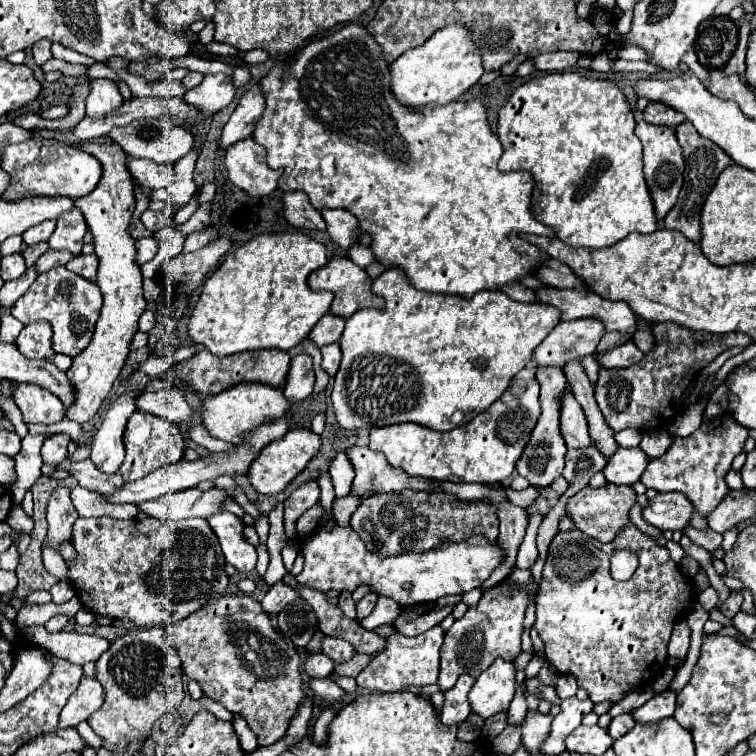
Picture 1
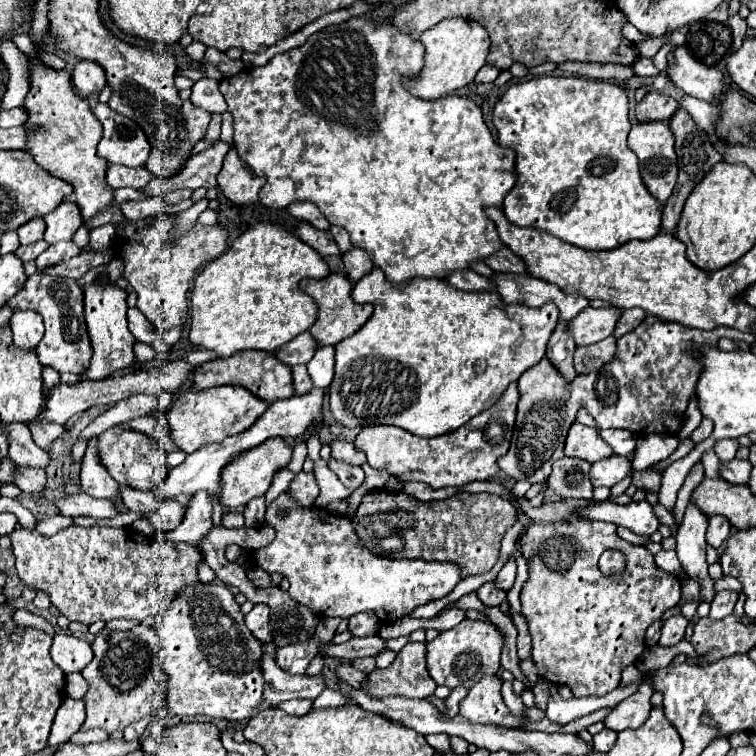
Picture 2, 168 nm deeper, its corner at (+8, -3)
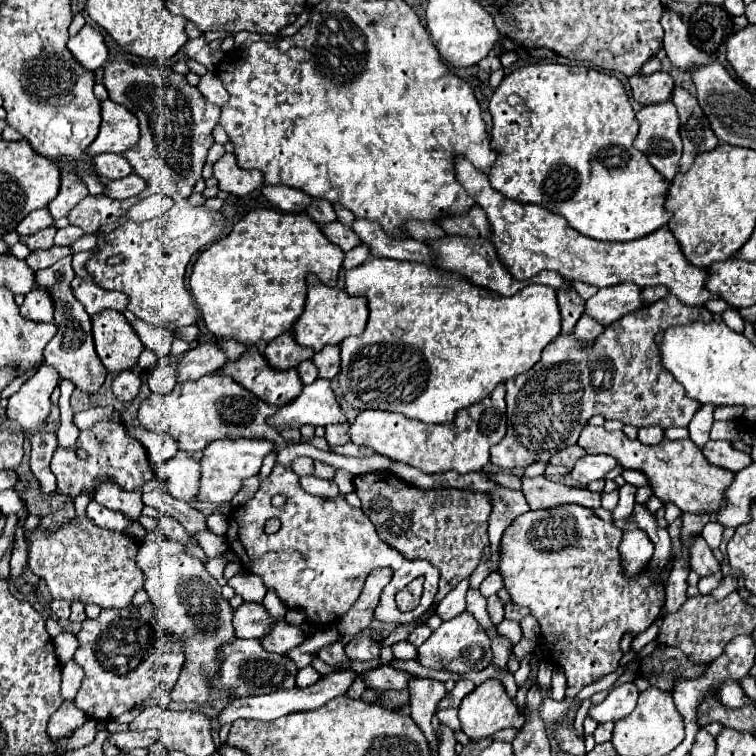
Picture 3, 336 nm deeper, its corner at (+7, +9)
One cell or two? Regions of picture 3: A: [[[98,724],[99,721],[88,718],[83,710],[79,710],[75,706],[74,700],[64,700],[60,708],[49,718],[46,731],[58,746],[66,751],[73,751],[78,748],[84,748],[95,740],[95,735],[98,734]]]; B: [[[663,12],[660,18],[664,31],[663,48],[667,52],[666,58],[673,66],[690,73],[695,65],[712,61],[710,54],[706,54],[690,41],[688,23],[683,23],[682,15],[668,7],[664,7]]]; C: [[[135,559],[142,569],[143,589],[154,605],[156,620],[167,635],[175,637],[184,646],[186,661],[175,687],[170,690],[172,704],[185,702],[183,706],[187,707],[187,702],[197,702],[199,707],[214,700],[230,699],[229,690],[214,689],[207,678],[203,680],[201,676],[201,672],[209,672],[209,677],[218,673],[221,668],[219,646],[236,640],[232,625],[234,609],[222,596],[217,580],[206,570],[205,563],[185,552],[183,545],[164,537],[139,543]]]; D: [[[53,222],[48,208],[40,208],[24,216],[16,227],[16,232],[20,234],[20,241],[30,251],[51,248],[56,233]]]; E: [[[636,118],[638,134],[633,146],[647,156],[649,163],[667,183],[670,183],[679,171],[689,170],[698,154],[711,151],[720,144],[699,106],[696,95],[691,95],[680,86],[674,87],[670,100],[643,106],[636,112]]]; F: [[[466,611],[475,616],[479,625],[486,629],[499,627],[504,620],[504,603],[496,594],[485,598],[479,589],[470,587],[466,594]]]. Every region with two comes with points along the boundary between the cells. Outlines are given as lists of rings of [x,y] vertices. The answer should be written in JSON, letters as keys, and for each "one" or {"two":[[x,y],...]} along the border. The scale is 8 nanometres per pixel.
{"A":{"two":[[88,718],[67,738],[55,740]]},"B":"one","C":"one","D":{"two":[[52,225],[43,227],[33,233],[20,235]]},"E":{"two":[[670,99],[677,110],[679,118],[679,135],[682,144],[679,159],[680,170]]},"F":{"two":[[486,599],[485,608],[493,626]]}}

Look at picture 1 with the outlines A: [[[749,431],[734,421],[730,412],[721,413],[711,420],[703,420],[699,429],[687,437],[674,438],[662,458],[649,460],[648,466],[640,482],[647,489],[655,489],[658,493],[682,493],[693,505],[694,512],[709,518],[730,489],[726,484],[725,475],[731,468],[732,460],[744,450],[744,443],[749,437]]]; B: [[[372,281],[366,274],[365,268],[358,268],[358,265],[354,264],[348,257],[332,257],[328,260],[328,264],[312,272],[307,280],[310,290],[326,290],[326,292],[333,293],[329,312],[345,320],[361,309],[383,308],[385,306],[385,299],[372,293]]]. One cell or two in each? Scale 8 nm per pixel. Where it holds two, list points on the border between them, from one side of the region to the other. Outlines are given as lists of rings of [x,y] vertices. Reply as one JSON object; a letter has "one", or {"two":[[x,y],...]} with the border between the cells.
{"A":"one","B":"one"}

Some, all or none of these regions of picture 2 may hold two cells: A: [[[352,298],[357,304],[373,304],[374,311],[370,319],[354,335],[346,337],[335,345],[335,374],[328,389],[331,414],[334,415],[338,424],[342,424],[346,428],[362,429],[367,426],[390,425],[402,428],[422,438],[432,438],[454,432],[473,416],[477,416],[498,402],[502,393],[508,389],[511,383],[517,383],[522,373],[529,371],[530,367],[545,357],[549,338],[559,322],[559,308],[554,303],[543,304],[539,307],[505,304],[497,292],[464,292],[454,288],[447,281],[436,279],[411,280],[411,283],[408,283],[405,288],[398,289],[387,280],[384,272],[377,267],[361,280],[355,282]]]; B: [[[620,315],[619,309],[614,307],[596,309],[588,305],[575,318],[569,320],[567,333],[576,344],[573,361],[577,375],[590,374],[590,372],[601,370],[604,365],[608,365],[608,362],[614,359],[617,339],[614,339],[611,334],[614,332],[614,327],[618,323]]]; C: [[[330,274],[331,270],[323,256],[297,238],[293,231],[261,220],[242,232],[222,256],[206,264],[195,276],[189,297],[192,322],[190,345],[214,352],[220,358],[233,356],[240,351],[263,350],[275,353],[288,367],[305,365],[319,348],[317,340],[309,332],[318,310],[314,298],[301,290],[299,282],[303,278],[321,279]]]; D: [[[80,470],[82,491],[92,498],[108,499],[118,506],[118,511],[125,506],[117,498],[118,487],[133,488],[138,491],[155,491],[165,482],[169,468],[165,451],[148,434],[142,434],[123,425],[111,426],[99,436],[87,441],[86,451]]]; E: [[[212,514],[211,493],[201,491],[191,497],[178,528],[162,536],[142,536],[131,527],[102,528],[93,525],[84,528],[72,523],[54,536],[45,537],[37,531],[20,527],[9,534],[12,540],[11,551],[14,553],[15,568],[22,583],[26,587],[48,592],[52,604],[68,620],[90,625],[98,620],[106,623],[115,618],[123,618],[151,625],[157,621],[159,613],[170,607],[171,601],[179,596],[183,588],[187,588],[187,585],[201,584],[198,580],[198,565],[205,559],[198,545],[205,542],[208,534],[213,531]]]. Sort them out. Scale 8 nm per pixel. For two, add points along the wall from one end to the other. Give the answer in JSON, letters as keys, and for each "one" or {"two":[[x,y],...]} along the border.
{"A":"one","B":{"two":[[610,334],[608,337],[595,341],[590,345],[579,345],[576,347]]},"C":{"two":[[308,330],[301,331],[274,352]]},"D":{"two":[[97,437],[98,456],[101,459],[101,463],[119,486]]},"E":{"two":[[161,536],[175,542],[193,543],[197,546]]}}

